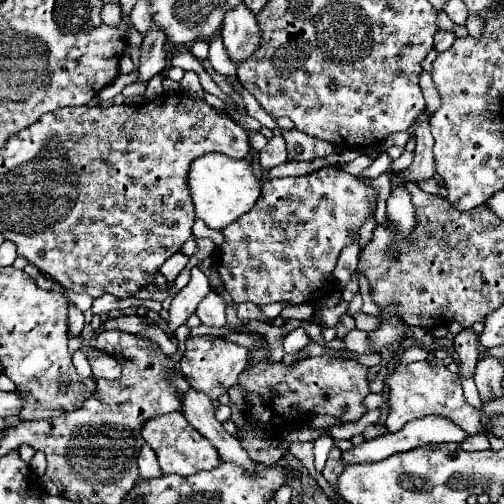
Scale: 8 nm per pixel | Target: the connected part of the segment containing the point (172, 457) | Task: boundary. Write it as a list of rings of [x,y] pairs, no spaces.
[[[173,411],[167,415],[159,415],[155,419],[149,419],[143,429],[141,429],[143,439],[147,441],[147,445],[151,449],[155,449],[157,453],[157,461],[161,465],[161,471],[167,473],[175,473],[175,475],[193,475],[205,469],[215,469],[221,461],[219,461],[219,453],[217,449],[211,445],[211,441],[207,441],[197,429],[193,429],[181,411]]]

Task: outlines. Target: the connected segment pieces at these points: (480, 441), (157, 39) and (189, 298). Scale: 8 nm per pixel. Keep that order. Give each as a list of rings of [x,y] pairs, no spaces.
[[[478,434],[468,437],[463,443],[461,443],[460,447],[465,451],[470,452],[483,451],[490,448],[490,443],[487,435]]]
[[[151,29],[147,37],[143,37],[143,43],[147,45],[147,53],[143,53],[139,63],[139,79],[137,81],[149,81],[153,75],[161,73],[167,65],[167,53],[165,53],[165,41],[163,33],[159,29]]]
[[[193,267],[191,269],[191,281],[187,287],[183,287],[171,301],[171,307],[169,307],[169,319],[167,319],[167,335],[173,343],[177,343],[175,339],[175,331],[179,325],[183,325],[197,309],[197,303],[211,291],[209,287],[209,281],[205,277],[205,273],[199,269],[199,267]]]

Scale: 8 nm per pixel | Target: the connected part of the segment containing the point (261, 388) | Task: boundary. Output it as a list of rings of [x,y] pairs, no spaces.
[[[259,345],[251,351],[251,369],[239,375],[239,387],[245,391],[245,425],[237,427],[235,437],[243,443],[243,449],[247,449],[249,457],[255,463],[273,465],[281,461],[281,457],[287,455],[287,449],[283,445],[269,445],[267,437],[275,437],[281,431],[293,429],[293,425],[303,425],[303,421],[315,417],[315,415],[331,415],[339,419],[341,423],[355,423],[359,421],[367,409],[363,405],[363,399],[371,393],[369,381],[367,381],[367,367],[359,365],[353,359],[335,359],[327,355],[319,357],[307,357],[301,359],[295,365],[281,365],[281,363],[269,363],[267,359],[267,345]]]

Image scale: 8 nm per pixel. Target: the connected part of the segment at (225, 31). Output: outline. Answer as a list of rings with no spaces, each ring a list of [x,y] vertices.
[[[245,3],[227,11],[227,17],[221,25],[221,35],[225,41],[225,49],[235,63],[243,63],[245,59],[249,59],[261,43],[261,31],[257,27],[255,15],[247,9]]]

